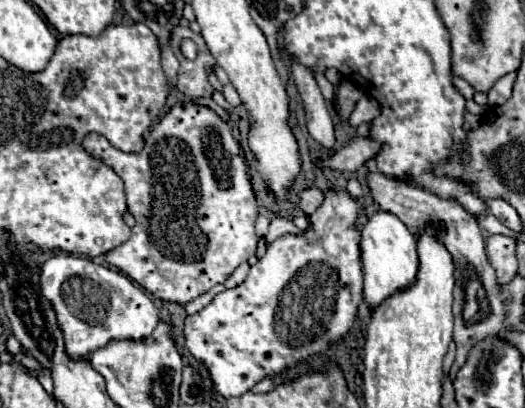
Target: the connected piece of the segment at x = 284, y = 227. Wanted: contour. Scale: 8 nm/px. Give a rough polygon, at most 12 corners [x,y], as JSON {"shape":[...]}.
{"shape":[[271,220],[265,236],[268,246],[285,234],[301,235],[303,230],[290,220]]}

